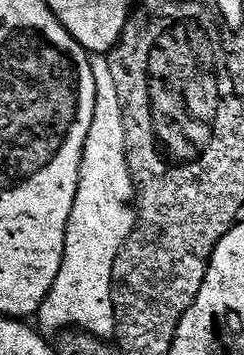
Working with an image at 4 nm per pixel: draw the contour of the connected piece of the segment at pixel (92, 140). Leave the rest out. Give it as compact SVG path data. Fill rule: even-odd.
M107 56L92 57L94 71L94 123L86 135L78 195L70 223L66 227L66 247L58 279L38 314L39 328L55 331L79 331L92 337L112 339L116 336L116 308L112 302L112 272L120 249L136 230L138 210L136 188L128 170L128 148L124 108L114 83L112 62Z

